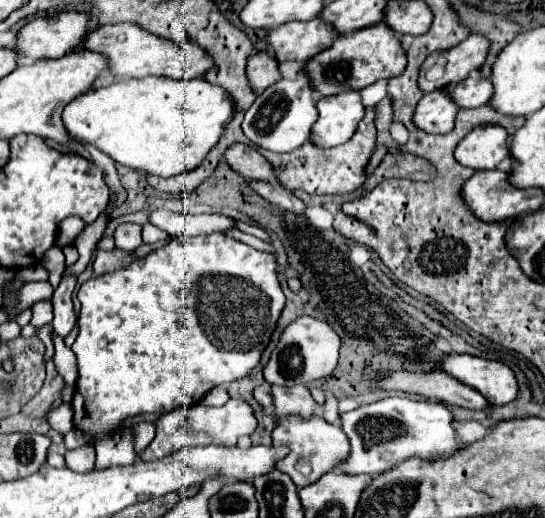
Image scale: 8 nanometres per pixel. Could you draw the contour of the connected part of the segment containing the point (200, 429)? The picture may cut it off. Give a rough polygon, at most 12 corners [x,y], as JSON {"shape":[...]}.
{"shape":[[195,403],[165,413],[139,457],[183,447],[235,447],[257,419],[249,403]]}

